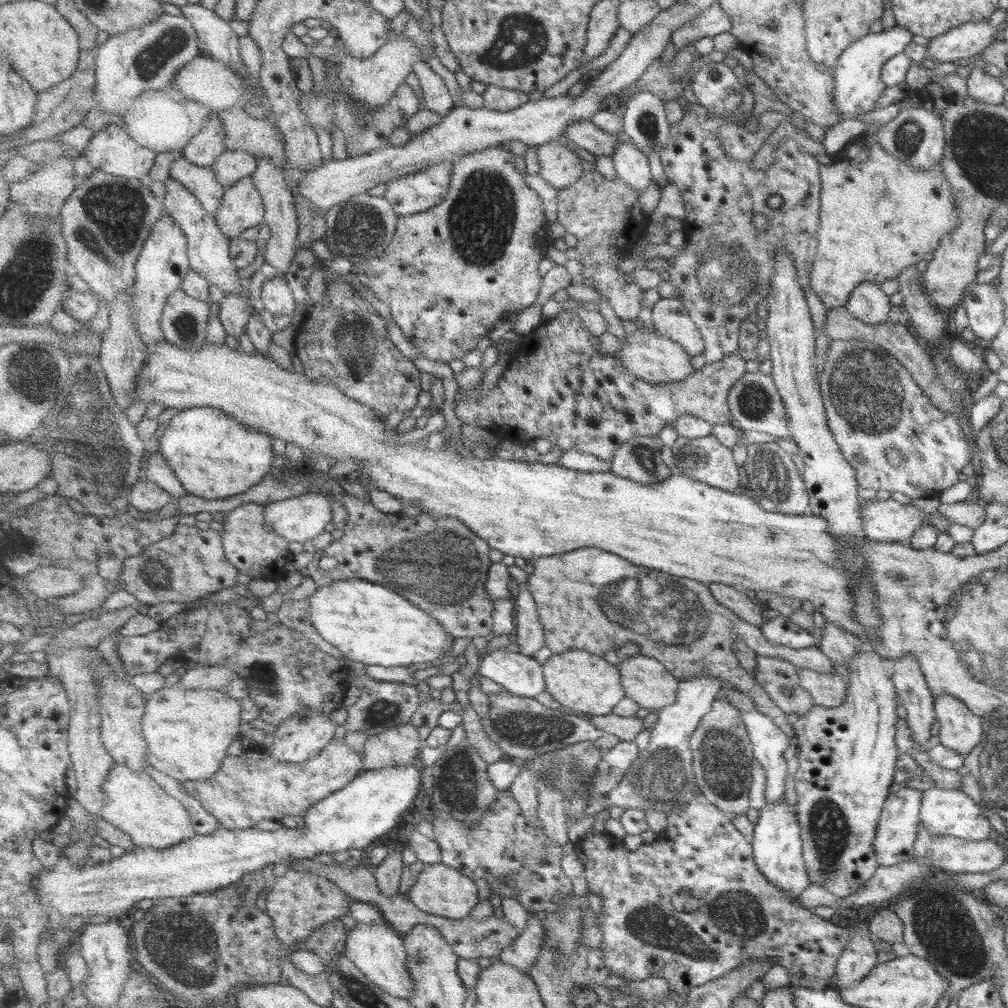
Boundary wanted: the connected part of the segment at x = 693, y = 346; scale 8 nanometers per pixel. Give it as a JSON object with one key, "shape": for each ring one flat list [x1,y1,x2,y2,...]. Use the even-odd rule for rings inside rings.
{"shape":[[661,298,655,304,652,316,660,335,679,342,693,356,705,353,703,332,681,298]]}

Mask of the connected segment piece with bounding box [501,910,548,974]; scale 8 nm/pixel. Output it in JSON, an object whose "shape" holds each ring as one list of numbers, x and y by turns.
{"shape":[[537,910,528,911,529,922,522,934,501,955,502,961,520,967,529,974,529,968,539,961,546,947,547,927]]}

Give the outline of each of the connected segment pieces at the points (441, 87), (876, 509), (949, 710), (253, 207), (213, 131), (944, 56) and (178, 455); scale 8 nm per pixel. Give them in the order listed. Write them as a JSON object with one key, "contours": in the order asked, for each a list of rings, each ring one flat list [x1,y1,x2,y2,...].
{"contours":[[[425,61,418,62,415,68,424,94,426,94,426,102,424,102,426,109,444,117,449,116,456,108,454,96,450,94,446,80,438,72,434,72]],[[891,498,860,502,862,530,870,541,907,544,920,523,926,521,932,523,939,532,950,529,950,520,946,520,940,511,928,514]],[[941,694,933,699,935,718,940,723,939,738,942,745,966,756,982,740,981,718,976,716,961,700,951,694]],[[254,177,244,178,226,192,216,217,221,229,232,239,252,226,266,223,267,206]],[[218,112,210,116,204,130,184,148,185,157,200,166,212,167,228,150,227,133]],[[989,20,965,22,963,25,952,27,948,32,930,39,930,42,926,44,927,52,925,53,924,60,931,59,932,61,939,62,939,64,944,64,944,62,953,62,953,64,971,62,976,54,981,54,990,44,1000,39,1001,32,998,30,998,26,995,27]],[[194,408,179,412,166,428,161,439,161,451,172,468,179,474,190,493,212,500,225,499,248,492,260,484,278,460,273,437,263,431,250,432,239,420,220,408]]]}

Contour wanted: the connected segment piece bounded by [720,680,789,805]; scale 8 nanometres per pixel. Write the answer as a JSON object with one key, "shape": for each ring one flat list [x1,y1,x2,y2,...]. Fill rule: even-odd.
{"shape":[[720,680,720,682,721,690,728,690,728,695,722,699,731,702,732,706,737,707,743,716,743,721,747,723,748,734,755,745,756,760,765,770,767,780,765,788,766,804,774,805,776,801,780,801,783,798,786,790,787,764,784,757,784,750,789,746,789,738,772,722,772,719,768,715,755,706,754,698,751,698,750,694,744,694,742,690,738,690,727,680]]}

